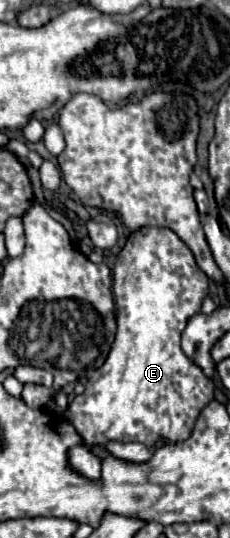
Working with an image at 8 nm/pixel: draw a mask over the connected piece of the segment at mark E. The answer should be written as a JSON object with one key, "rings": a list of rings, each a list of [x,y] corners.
{"rings":[[[145,226],[145,228],[133,232],[133,234],[127,238],[127,244],[125,244],[125,248],[119,252],[119,256],[117,256],[117,260],[115,260],[115,268],[113,268],[113,294],[115,294],[115,306],[117,306],[117,334],[115,334],[115,342],[113,342],[113,346],[111,346],[111,352],[109,352],[105,364],[91,374],[91,378],[89,378],[87,384],[85,384],[85,392],[83,392],[81,396],[75,396],[73,402],[69,404],[67,412],[65,412],[65,420],[71,422],[71,424],[77,428],[77,432],[81,434],[81,438],[85,440],[85,446],[75,446],[75,448],[69,450],[69,464],[71,464],[73,470],[77,470],[79,474],[83,474],[83,476],[87,476],[87,478],[99,478],[99,474],[101,474],[101,462],[99,462],[99,458],[97,458],[95,454],[89,452],[89,446],[93,446],[93,444],[103,444],[103,446],[105,446],[109,440],[121,440],[121,442],[141,442],[141,444],[145,444],[147,448],[153,448],[159,440],[181,442],[181,440],[185,440],[185,438],[191,434],[193,424],[195,424],[195,420],[197,420],[201,408],[213,400],[213,382],[211,382],[209,378],[205,378],[205,374],[201,372],[201,368],[195,366],[195,364],[183,354],[179,342],[181,342],[181,334],[183,334],[183,330],[185,330],[185,326],[187,326],[187,320],[189,320],[191,316],[195,316],[195,314],[201,312],[201,304],[203,304],[203,300],[207,298],[207,288],[209,288],[209,278],[207,278],[207,274],[201,272],[201,268],[197,266],[197,262],[195,262],[191,250],[187,248],[187,244],[185,244],[173,230],[169,230],[169,228],[151,228],[151,226]]]}

